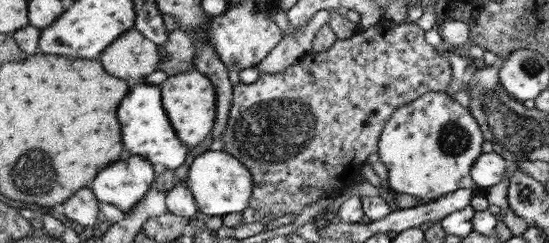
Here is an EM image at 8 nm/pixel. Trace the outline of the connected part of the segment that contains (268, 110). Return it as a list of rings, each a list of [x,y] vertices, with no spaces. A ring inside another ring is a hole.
[[[384,20],[373,24],[373,26],[364,29],[358,29],[356,33],[345,40],[338,40],[327,51],[313,52],[309,51],[300,58],[297,64],[287,66],[285,70],[271,73],[263,73],[255,83],[250,85],[237,84],[234,88],[234,98],[231,103],[230,113],[225,130],[222,132],[220,149],[222,152],[235,157],[241,161],[253,178],[253,191],[250,197],[249,205],[242,211],[243,224],[259,223],[267,226],[269,222],[283,217],[283,215],[299,215],[307,205],[319,201],[319,199],[337,199],[345,189],[355,184],[357,177],[360,177],[361,168],[365,165],[367,158],[378,151],[378,143],[388,120],[395,111],[401,107],[415,102],[415,99],[426,95],[429,92],[448,93],[451,79],[453,79],[453,70],[447,59],[443,58],[436,47],[429,45],[425,41],[425,32],[421,30],[415,22],[405,21],[401,24],[384,23]]]

